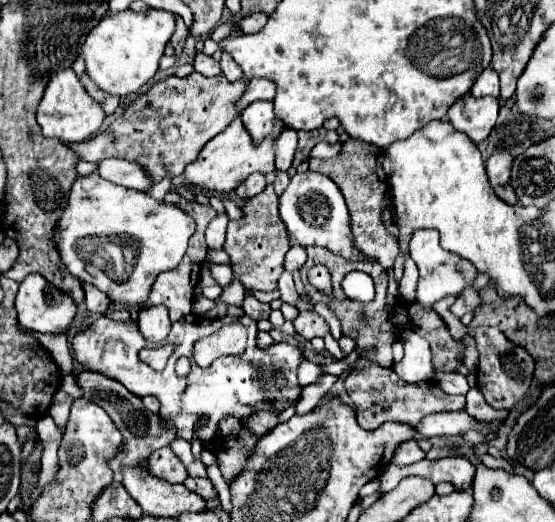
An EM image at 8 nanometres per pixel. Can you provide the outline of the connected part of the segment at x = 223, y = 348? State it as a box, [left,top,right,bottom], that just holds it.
[195,321,245,367]

